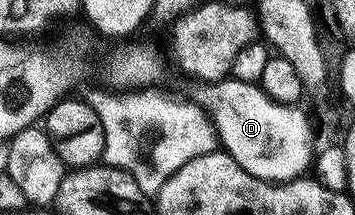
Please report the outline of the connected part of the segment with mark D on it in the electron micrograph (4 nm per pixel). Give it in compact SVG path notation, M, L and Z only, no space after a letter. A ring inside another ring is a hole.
M232 76L221 82L207 82L197 87L197 105L201 106L214 126L221 149L252 176L265 182L291 182L311 169L316 154L314 134L306 114L297 105L289 106L272 100L262 87L241 82Z

